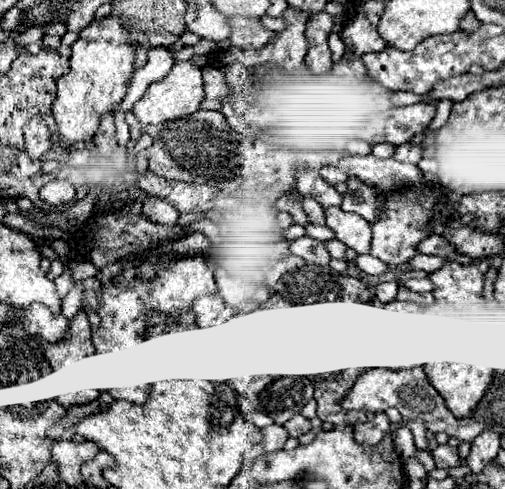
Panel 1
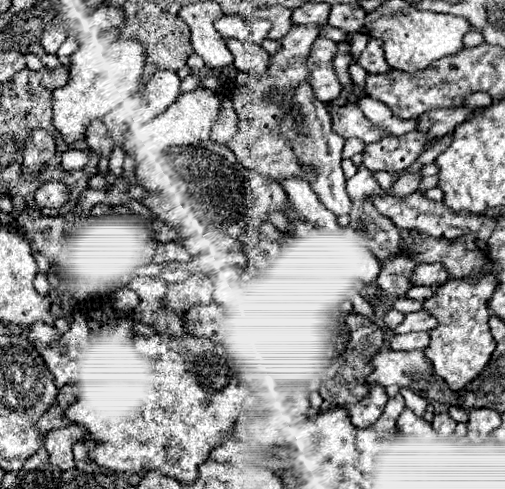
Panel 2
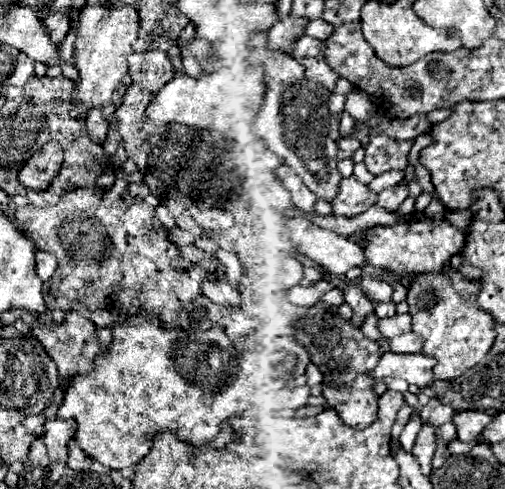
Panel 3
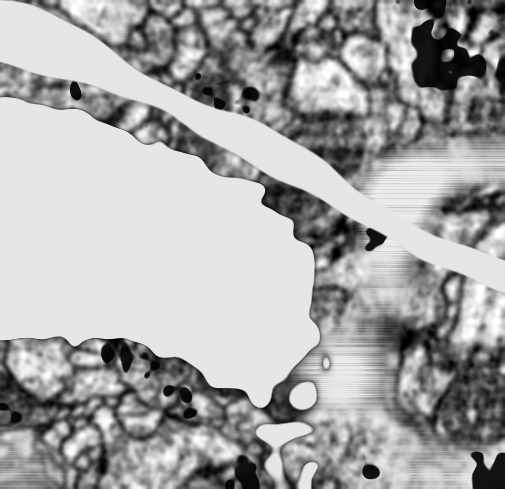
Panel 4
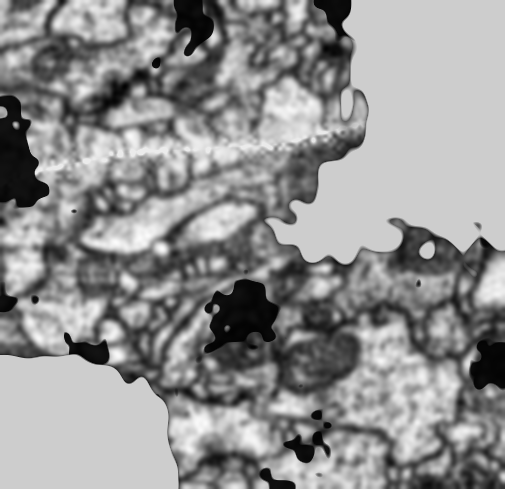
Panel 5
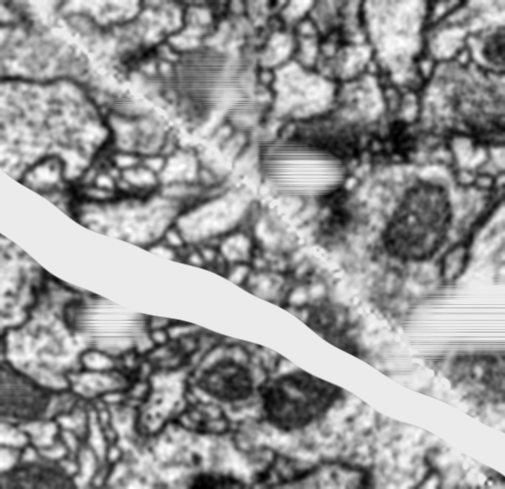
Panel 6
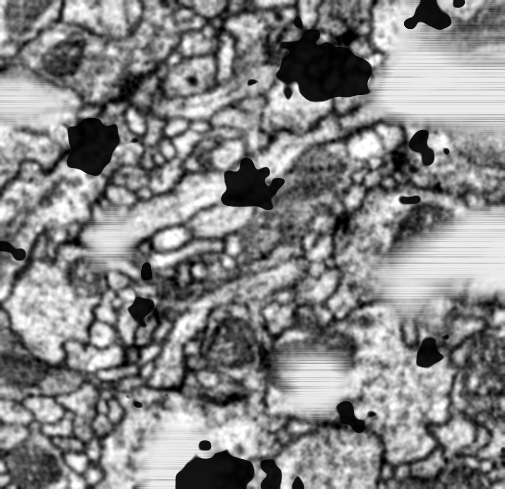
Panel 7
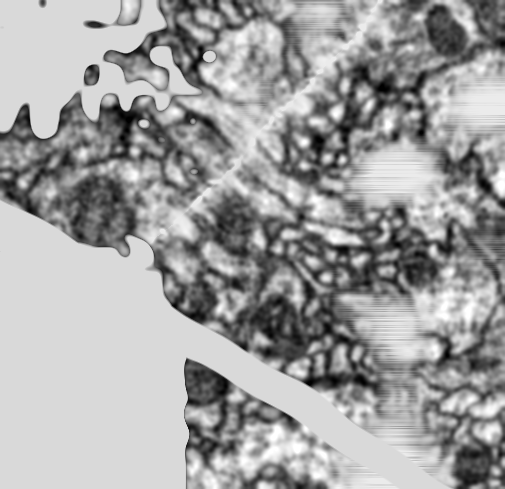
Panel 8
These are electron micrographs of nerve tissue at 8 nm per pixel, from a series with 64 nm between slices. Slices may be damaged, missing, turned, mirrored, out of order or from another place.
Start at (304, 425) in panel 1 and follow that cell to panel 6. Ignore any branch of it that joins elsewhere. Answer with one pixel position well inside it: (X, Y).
(213, 411)

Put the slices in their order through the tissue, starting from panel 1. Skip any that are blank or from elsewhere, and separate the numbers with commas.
1, 2, 4, 3, 6, 5, 7, 8

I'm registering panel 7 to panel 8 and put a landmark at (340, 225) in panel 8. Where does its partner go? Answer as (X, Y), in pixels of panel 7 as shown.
(163, 227)

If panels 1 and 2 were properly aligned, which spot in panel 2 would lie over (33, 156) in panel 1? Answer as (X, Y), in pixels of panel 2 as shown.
(30, 157)

